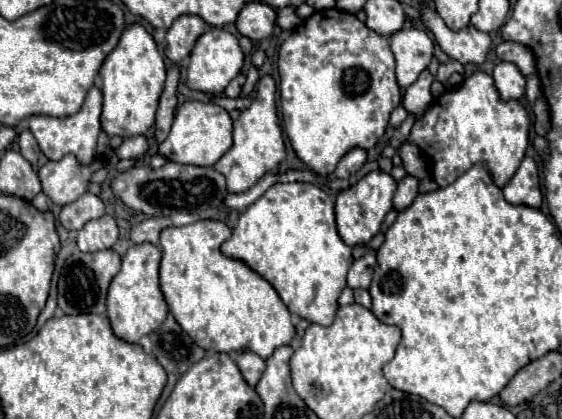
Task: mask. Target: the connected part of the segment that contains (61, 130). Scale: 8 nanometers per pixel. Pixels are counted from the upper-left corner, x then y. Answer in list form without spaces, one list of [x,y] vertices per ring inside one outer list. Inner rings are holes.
[[[91,87],[83,107],[69,117],[47,117],[47,115],[33,115],[29,117],[29,129],[35,135],[41,151],[45,153],[47,159],[57,161],[67,153],[73,153],[81,163],[91,163],[95,159],[95,147],[97,147],[97,137],[101,133],[101,107],[103,107],[103,95],[99,87]]]

